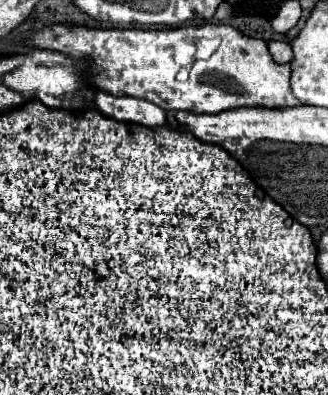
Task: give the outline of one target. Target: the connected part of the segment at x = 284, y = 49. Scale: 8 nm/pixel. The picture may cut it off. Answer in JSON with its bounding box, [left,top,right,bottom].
[267,40,291,64]

